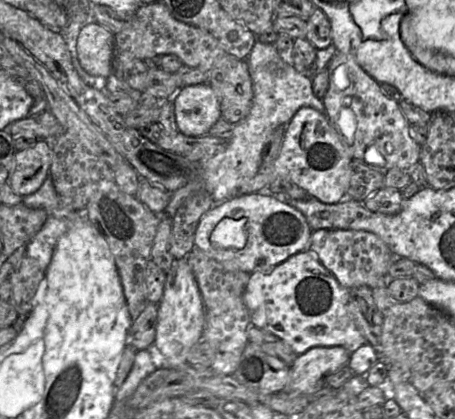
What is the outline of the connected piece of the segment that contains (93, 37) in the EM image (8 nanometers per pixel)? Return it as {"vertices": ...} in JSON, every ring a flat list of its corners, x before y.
{"vertices":[[97,22,81,28,77,38,77,56,81,67,92,76,112,73,114,34]]}

